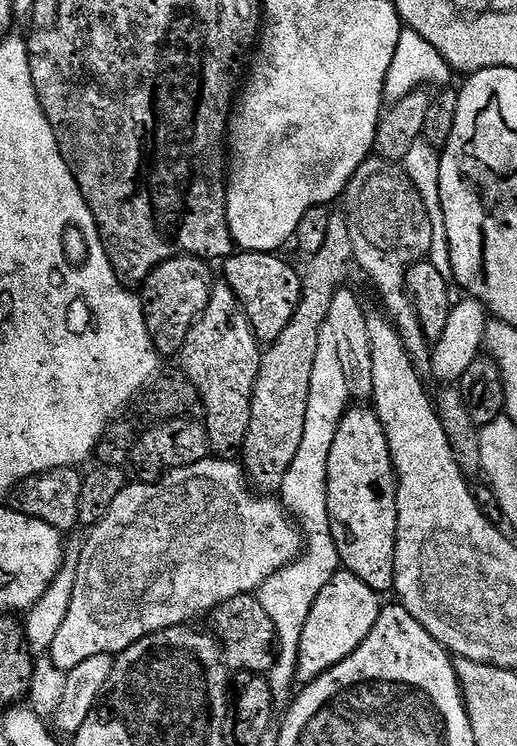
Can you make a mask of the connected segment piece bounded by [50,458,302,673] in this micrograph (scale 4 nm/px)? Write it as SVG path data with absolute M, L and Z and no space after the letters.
M223 458L206 459L202 462L194 462L185 468L175 468L173 472L163 476L154 484L141 484L139 482L129 483L120 493L118 498L114 498L110 510L107 514L92 525L87 533L88 541L84 544L84 549L80 552L80 557L76 560L76 577L70 583L72 597L70 598L69 609L66 610L66 618L59 627L57 637L50 649L52 656L51 667L57 672L69 673L76 669L86 658L94 658L95 655L108 655L115 657L117 654L125 652L134 642L146 638L155 632L161 632L167 628L178 628L187 625L195 616L200 616L203 612L211 613L219 608L222 602L230 598L247 596L255 593L260 585L266 582L278 570L282 570L286 565L291 564L302 551L302 533L295 523L290 519L283 503L279 499L267 500L266 497L256 497L248 489L249 481L246 479L246 472L239 463L231 464Z

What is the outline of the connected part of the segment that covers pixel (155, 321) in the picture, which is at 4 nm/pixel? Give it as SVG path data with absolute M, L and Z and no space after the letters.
M176 256L160 263L144 280L140 301L147 318L148 331L153 340L162 346L174 348L183 343L196 317L203 312L210 288L206 268L207 265L199 257Z

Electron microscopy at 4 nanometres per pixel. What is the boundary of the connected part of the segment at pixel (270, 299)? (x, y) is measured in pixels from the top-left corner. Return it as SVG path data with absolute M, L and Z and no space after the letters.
M240 250L227 257L222 264L222 267L224 267L223 279L231 286L232 293L240 301L240 307L248 315L248 320L252 324L252 331L261 341L274 342L280 337L290 318L294 318L296 306L300 301L301 273L295 272L282 257L283 255L270 252L245 252Z

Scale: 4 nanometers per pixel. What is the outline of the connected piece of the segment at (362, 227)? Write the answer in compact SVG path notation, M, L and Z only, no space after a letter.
M369 158L358 166L358 170L344 187L343 204L342 215L348 228L355 263L357 265L360 263L361 270L372 279L373 286L380 291L380 296L388 307L387 315L398 329L400 337L404 339L404 348L412 357L413 367L420 374L427 373L432 367L432 357L429 345L427 343L424 345L426 330L421 326L421 318L417 316L413 301L406 291L408 269L413 264L421 263L427 257L424 255L432 248L434 233L430 226L430 218L426 214L426 206L422 206L422 198L408 175L404 173L403 167L399 163L383 158Z

